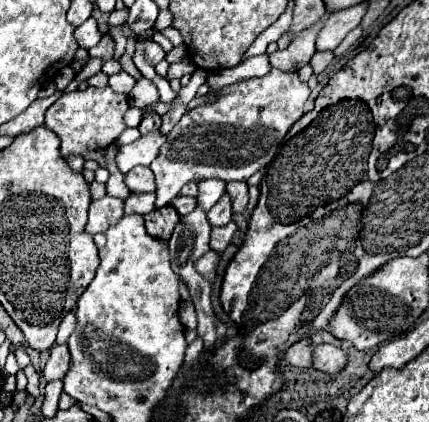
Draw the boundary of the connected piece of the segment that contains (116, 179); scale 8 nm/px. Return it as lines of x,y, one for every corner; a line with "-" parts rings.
112,143
112,145
108,145
106,149
108,149
108,171
110,171
110,179
108,179
108,183
106,183
106,193
108,195
112,195
112,197
120,197
120,199
126,199
128,197
128,187
124,185
124,181
122,181
122,173
120,173
120,169
116,167
116,151
118,151
118,147
120,145
116,145
116,143

